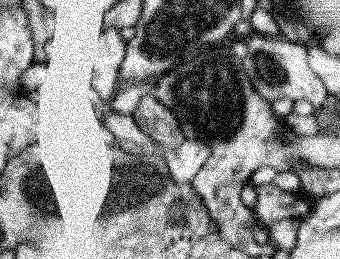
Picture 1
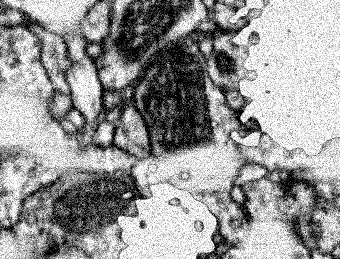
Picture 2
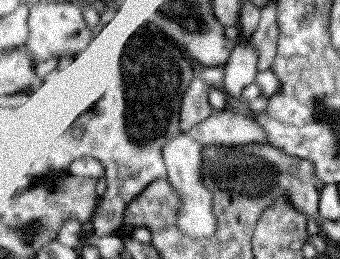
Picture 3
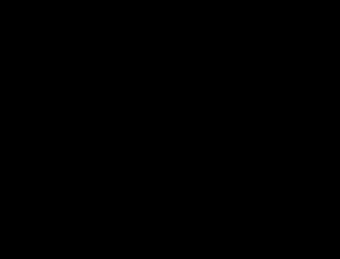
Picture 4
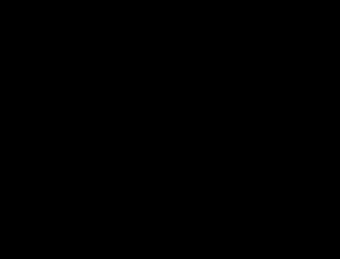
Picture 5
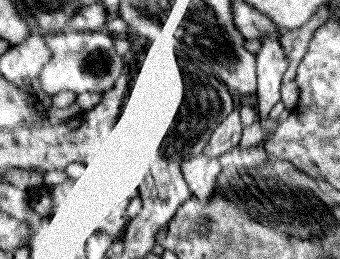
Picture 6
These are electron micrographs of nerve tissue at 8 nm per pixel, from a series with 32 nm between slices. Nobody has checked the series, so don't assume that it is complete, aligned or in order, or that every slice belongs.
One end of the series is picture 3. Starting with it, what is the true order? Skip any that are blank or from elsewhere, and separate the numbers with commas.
3, 2, 6, 1

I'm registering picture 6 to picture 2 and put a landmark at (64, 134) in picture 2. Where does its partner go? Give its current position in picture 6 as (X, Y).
(284, 127)

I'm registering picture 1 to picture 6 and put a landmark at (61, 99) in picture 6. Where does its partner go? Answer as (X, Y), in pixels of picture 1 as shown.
(305, 106)

